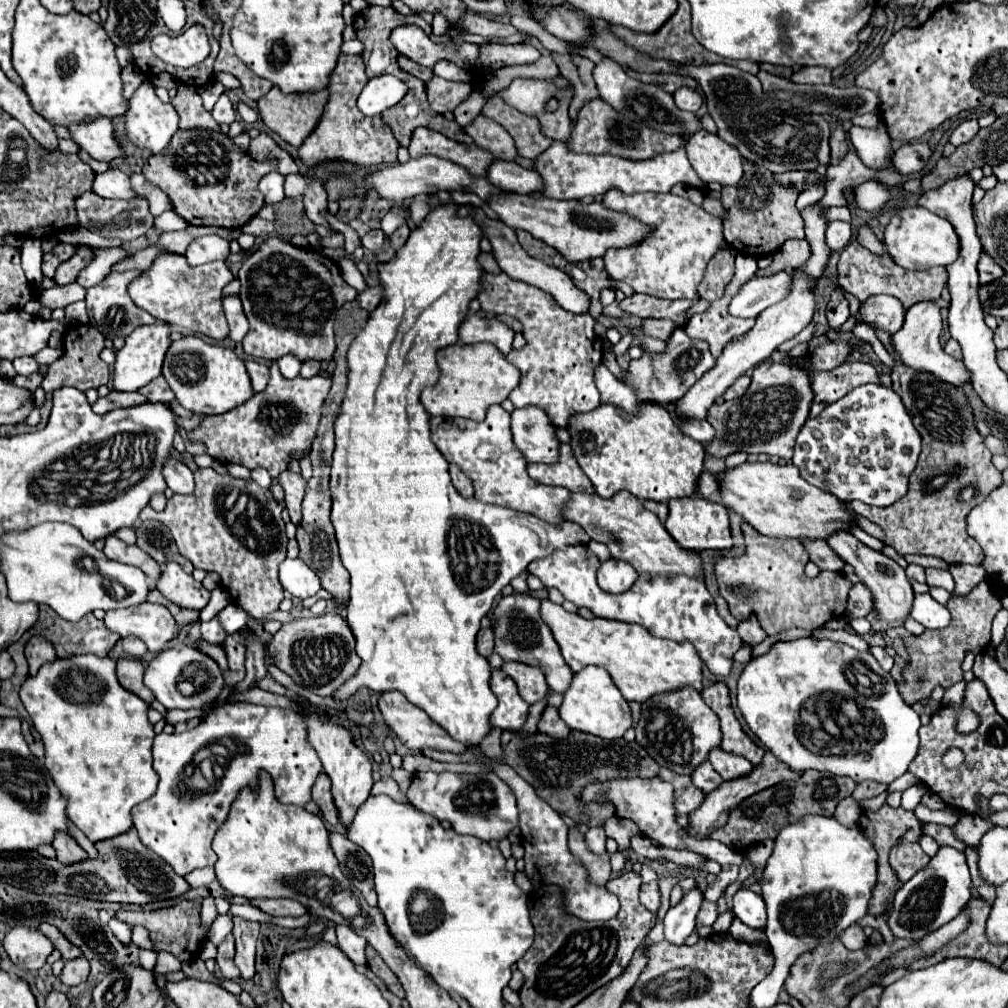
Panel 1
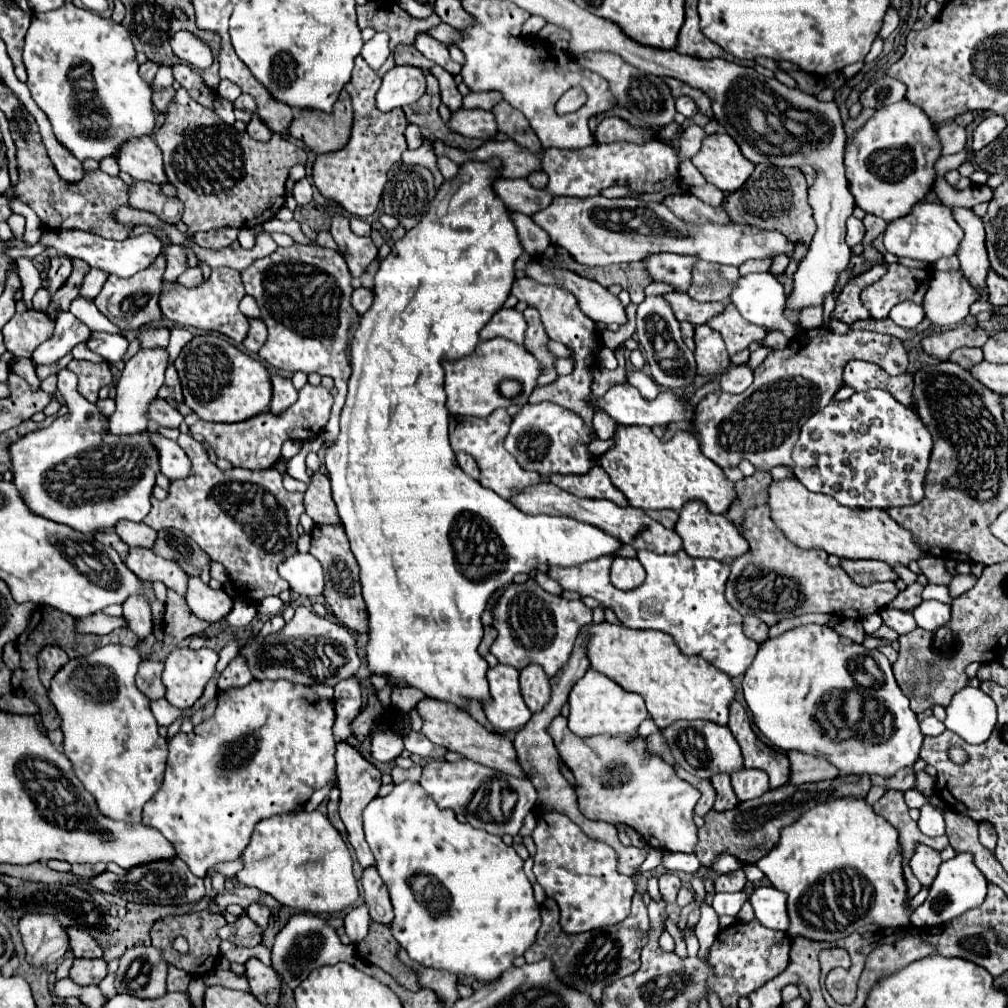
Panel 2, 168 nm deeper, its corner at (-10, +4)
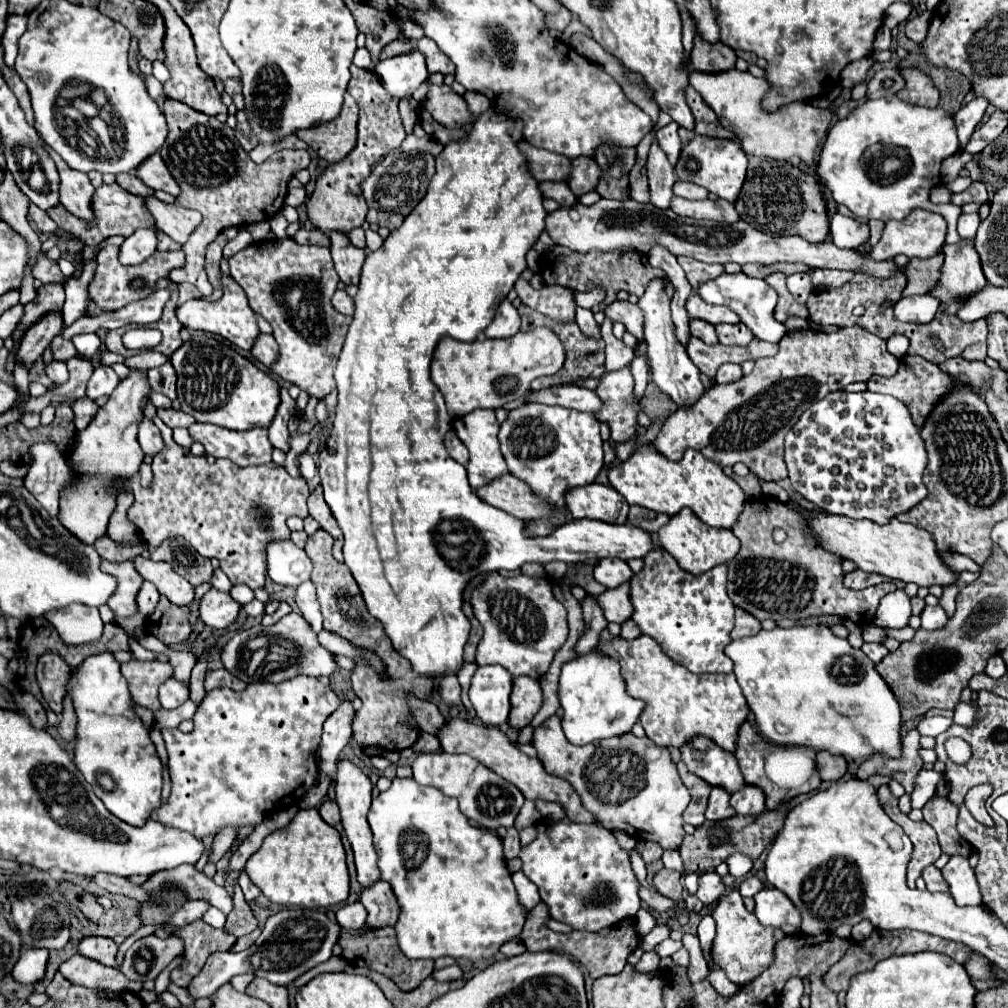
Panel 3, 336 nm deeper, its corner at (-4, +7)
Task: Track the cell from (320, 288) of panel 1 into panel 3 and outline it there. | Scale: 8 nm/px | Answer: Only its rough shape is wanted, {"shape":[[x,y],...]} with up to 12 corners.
{"shape":[[291,238],[231,256],[273,328],[269,370],[317,398],[353,318],[329,248]]}

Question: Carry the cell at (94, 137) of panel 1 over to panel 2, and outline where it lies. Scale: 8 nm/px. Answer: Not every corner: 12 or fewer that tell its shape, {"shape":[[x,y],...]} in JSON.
{"shape":[[153,137],[129,141],[117,155],[121,171],[137,181],[167,183]]}

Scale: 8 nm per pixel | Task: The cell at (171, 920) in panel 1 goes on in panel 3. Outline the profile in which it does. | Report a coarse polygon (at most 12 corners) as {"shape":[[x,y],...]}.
{"shape":[[203,920],[173,934],[185,942],[185,960],[171,982],[185,988],[209,954],[229,950],[233,936]]}

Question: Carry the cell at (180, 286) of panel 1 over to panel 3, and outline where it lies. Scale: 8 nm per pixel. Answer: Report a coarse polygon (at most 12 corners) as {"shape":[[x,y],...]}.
{"shape":[[221,272],[223,296],[187,300],[185,328],[219,334],[251,350],[259,328],[245,292]]}

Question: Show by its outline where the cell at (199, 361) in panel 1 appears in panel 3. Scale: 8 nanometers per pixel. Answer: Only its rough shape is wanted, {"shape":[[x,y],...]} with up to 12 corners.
{"shape":[[209,334],[171,356],[181,410],[269,426],[279,384]]}

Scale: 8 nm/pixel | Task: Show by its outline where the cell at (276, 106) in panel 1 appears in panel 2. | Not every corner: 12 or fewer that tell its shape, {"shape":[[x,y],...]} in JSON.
{"shape":[[345,89],[335,113],[293,111],[291,137],[313,153],[347,145],[353,107]]}

